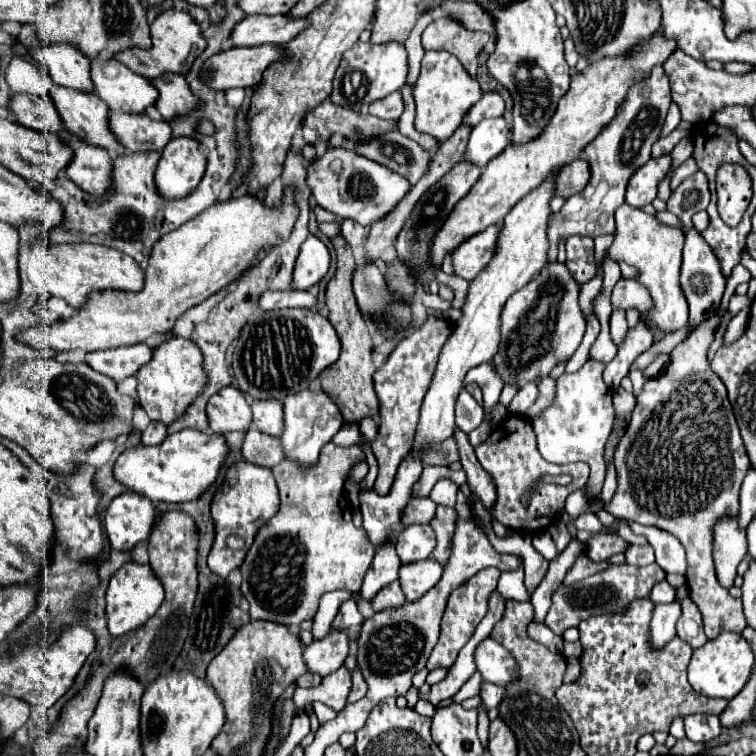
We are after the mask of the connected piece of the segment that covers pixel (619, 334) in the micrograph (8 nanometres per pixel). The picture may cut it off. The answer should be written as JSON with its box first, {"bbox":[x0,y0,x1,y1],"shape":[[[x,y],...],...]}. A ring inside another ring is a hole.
{"bbox":[611,310,627,346],"shape":[[[613,310],[613,314],[611,314],[611,340],[615,342],[615,346],[619,346],[625,336],[627,336],[625,312],[623,310]]]}

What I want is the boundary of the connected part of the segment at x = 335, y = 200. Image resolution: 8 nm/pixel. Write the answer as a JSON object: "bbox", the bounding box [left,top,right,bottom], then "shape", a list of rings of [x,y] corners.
{"bbox":[307,146,411,226],"shape":[[[329,146],[321,158],[309,164],[307,172],[307,182],[317,204],[335,216],[343,220],[351,218],[361,226],[369,226],[385,218],[411,190],[411,184],[391,168],[383,168],[381,164],[347,148]]]}

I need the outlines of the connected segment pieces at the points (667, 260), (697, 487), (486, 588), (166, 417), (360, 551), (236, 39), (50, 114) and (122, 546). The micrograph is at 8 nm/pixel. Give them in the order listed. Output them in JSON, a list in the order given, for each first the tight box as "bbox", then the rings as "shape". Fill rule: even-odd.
[{"bbox":[609,204,689,332],"shape":[[[627,204],[619,206],[615,212],[617,220],[617,234],[609,248],[609,256],[623,258],[623,262],[635,266],[639,274],[639,282],[651,290],[651,298],[655,302],[655,310],[649,318],[659,326],[661,332],[675,332],[687,324],[689,308],[685,294],[681,292],[679,272],[681,272],[681,250],[683,250],[683,232],[661,224],[655,216],[639,212],[637,208],[627,208]]]},{"bbox":[607,312,751,640],"shape":[[[715,312],[715,316],[705,320],[701,328],[695,328],[689,338],[673,350],[671,362],[663,370],[663,374],[645,382],[641,394],[637,396],[637,404],[633,408],[625,436],[615,450],[617,492],[607,504],[607,512],[617,518],[657,526],[679,538],[687,554],[689,598],[699,606],[703,614],[705,634],[709,640],[715,640],[715,636],[721,632],[741,634],[747,626],[741,598],[729,596],[729,590],[719,584],[713,564],[713,526],[723,516],[735,518],[739,514],[739,488],[745,472],[751,468],[743,440],[739,436],[733,408],[727,400],[727,388],[721,378],[711,370],[707,360],[707,350],[715,340],[719,324],[721,318]]]},{"bbox":[427,568,501,670],"shape":[[[487,568],[477,572],[473,578],[469,578],[465,584],[461,584],[459,588],[455,588],[447,600],[447,608],[443,614],[443,622],[441,622],[441,638],[437,642],[437,646],[433,648],[433,654],[427,662],[427,670],[435,670],[435,668],[451,668],[457,660],[459,650],[469,642],[469,638],[473,636],[477,624],[483,620],[483,616],[487,614],[487,602],[491,592],[497,588],[497,580],[499,580],[501,572],[497,568]]]},{"bbox":[137,336,207,426],"shape":[[[173,336],[169,342],[155,348],[153,358],[149,364],[145,364],[137,374],[137,398],[141,408],[147,412],[147,416],[155,422],[163,422],[169,426],[177,418],[185,414],[185,408],[201,396],[203,386],[207,384],[207,372],[203,366],[203,356],[197,344],[193,344],[187,338]]]},{"bbox":[241,444,375,626],"shape":[[[325,444],[313,468],[297,468],[293,460],[285,460],[273,468],[273,476],[281,494],[281,508],[259,530],[241,566],[241,592],[249,602],[249,614],[253,620],[269,620],[285,626],[299,626],[303,620],[311,620],[317,614],[319,598],[325,592],[337,588],[361,588],[361,580],[373,560],[375,550],[369,544],[369,538],[365,536],[363,528],[353,526],[349,502],[343,494],[343,484],[357,462],[365,462],[365,454],[359,446],[341,448],[335,444]]]},{"bbox":[229,16,309,46],"shape":[[[247,16],[231,32],[229,44],[233,46],[261,46],[275,44],[282,46],[295,38],[301,30],[309,26],[307,18],[289,18],[289,16]]]},{"bbox":[9,94,63,134],"shape":[[[15,94],[9,110],[17,116],[19,124],[25,124],[25,128],[33,128],[45,134],[59,134],[63,130],[61,116],[51,100],[29,94]]]},{"bbox":[105,492,155,552],"shape":[[[137,492],[117,496],[105,510],[105,532],[113,550],[129,552],[135,544],[147,540],[153,528],[155,510],[149,498]]]}]

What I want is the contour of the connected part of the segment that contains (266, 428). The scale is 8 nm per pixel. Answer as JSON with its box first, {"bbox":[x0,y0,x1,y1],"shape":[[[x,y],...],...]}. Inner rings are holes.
{"bbox":[253,400,283,438],"shape":[[[279,400],[253,402],[253,426],[269,436],[279,438],[283,432],[283,404]]]}

